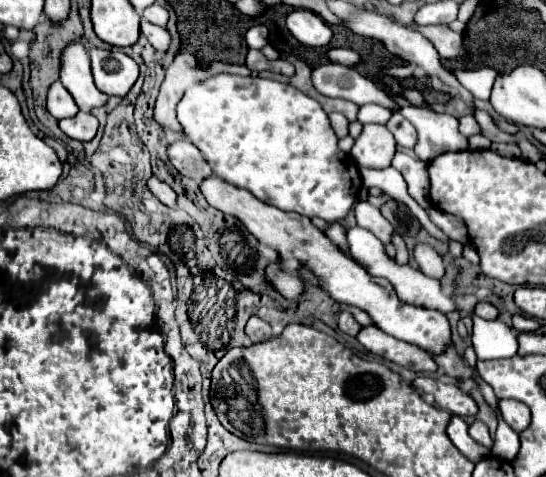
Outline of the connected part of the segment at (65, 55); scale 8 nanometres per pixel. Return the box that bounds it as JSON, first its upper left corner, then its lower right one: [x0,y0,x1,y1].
[60,42,108,110]

